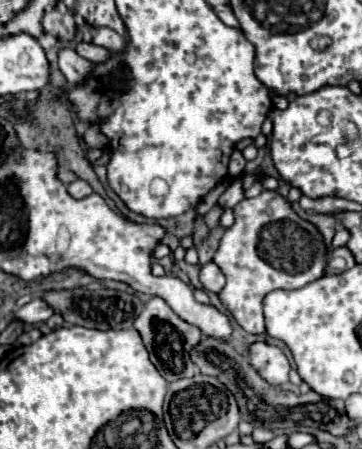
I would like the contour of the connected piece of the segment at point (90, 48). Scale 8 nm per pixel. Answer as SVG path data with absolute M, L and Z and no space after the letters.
M80 43L76 47L76 51L78 51L80 57L84 57L84 59L88 59L92 63L102 63L102 59L108 59L110 57L110 51L108 49L98 47L94 43Z

